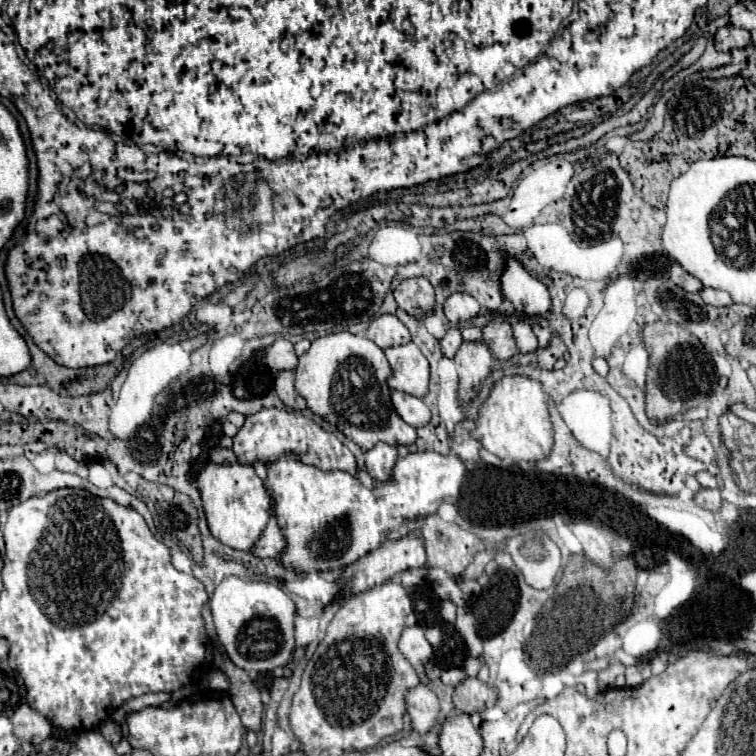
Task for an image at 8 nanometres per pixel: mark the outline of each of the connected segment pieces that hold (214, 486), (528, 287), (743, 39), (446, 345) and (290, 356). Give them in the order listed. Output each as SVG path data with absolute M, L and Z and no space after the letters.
M209 462L197 476L197 488L201 492L211 534L235 550L253 550L271 516L271 504L265 486L255 474L253 466L239 462L217 466Z
M515 258L507 260L507 268L501 276L501 288L505 300L509 300L517 312L527 316L543 316L551 308L551 298L539 280L535 280Z
M733 24L719 28L717 34L715 34L715 48L719 52L729 52L729 50L735 50L735 48L745 48L749 42L751 42L749 32L743 30L743 28L737 28Z
M451 328L447 334L445 334L445 338L441 340L441 350L443 350L443 356L447 356L447 358L453 358L455 356L455 352L459 350L459 346L461 346L461 332L457 330L457 328Z
M277 338L275 344L267 348L265 360L267 360L268 369L273 374L297 368L297 354L293 350L293 344L285 338Z

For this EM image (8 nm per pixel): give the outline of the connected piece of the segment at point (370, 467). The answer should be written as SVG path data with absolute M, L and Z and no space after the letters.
M379 442L365 454L365 464L367 472L379 480L379 482L389 482L391 480L391 470L397 462L397 450L391 448L389 444Z

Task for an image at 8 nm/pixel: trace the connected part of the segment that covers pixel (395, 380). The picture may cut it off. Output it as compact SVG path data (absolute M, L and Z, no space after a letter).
M409 342L387 348L385 356L393 368L393 376L387 380L389 386L393 390L423 398L429 388L429 362L423 352L413 342Z

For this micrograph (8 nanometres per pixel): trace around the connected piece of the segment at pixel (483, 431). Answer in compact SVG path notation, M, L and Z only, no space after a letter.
M525 376L497 380L491 396L479 410L479 422L471 436L499 458L525 462L537 462L545 458L553 446L553 428L547 412L547 396L541 384Z

